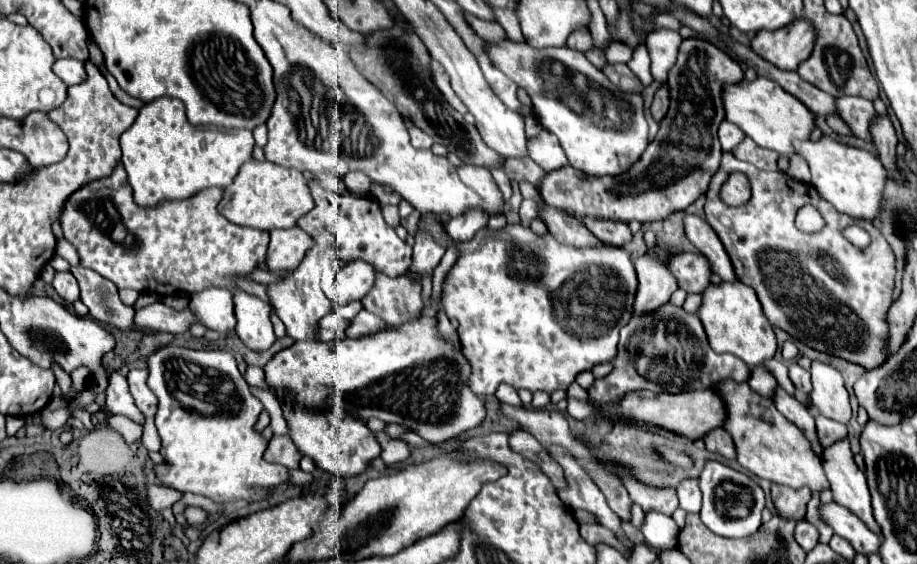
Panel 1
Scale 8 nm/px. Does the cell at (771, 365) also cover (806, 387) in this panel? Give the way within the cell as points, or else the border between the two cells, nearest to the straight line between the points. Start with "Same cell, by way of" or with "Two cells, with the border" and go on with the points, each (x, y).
Two cells, with the border (788, 362), (789, 377), (790, 380), (794, 383), (796, 394)

